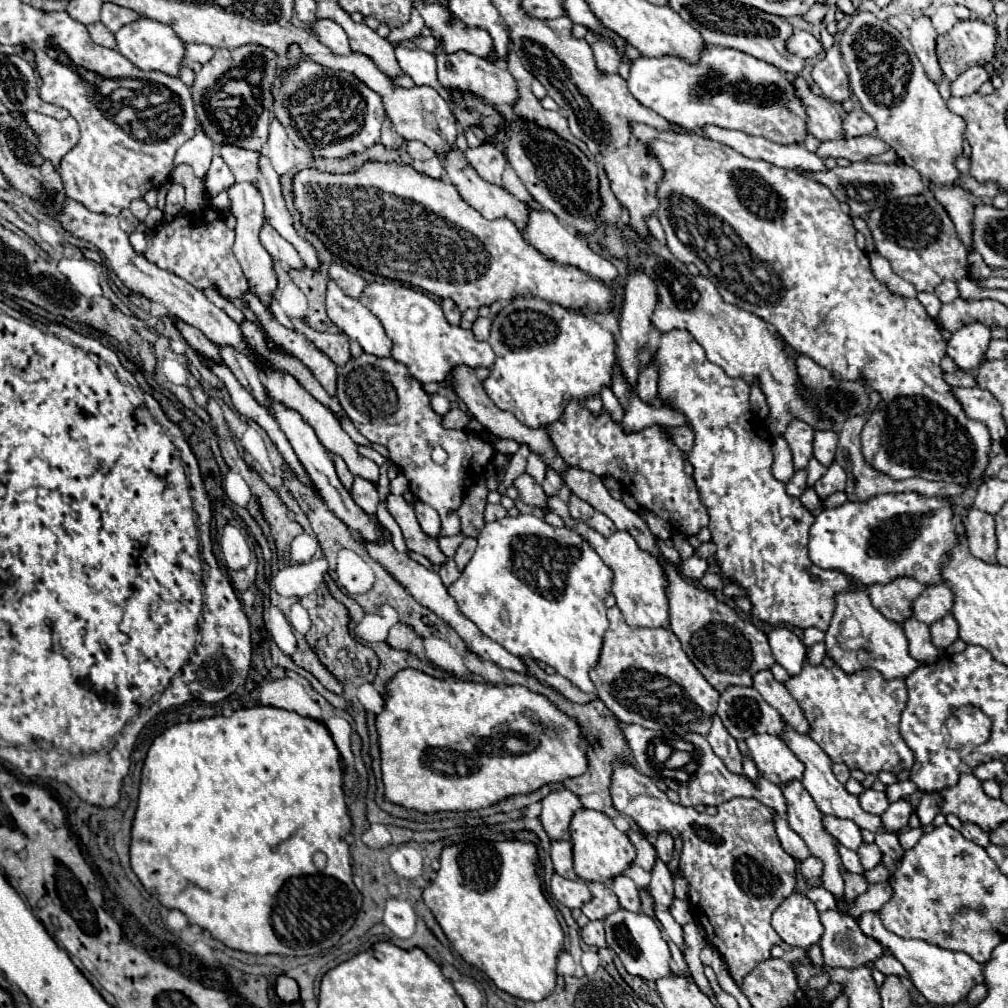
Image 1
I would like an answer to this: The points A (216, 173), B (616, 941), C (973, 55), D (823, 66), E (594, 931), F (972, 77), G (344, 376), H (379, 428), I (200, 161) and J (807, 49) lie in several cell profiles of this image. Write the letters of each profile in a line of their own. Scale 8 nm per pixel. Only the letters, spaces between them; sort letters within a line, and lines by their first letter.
A
B
C
D
E
F
G H
I
J

